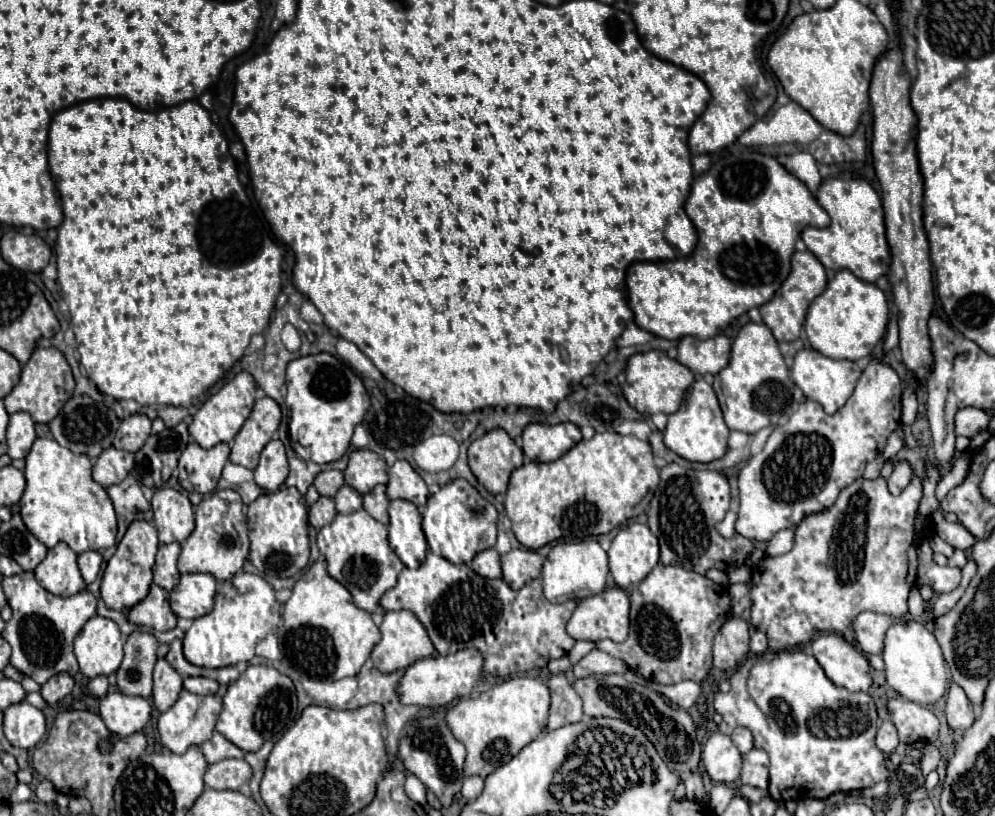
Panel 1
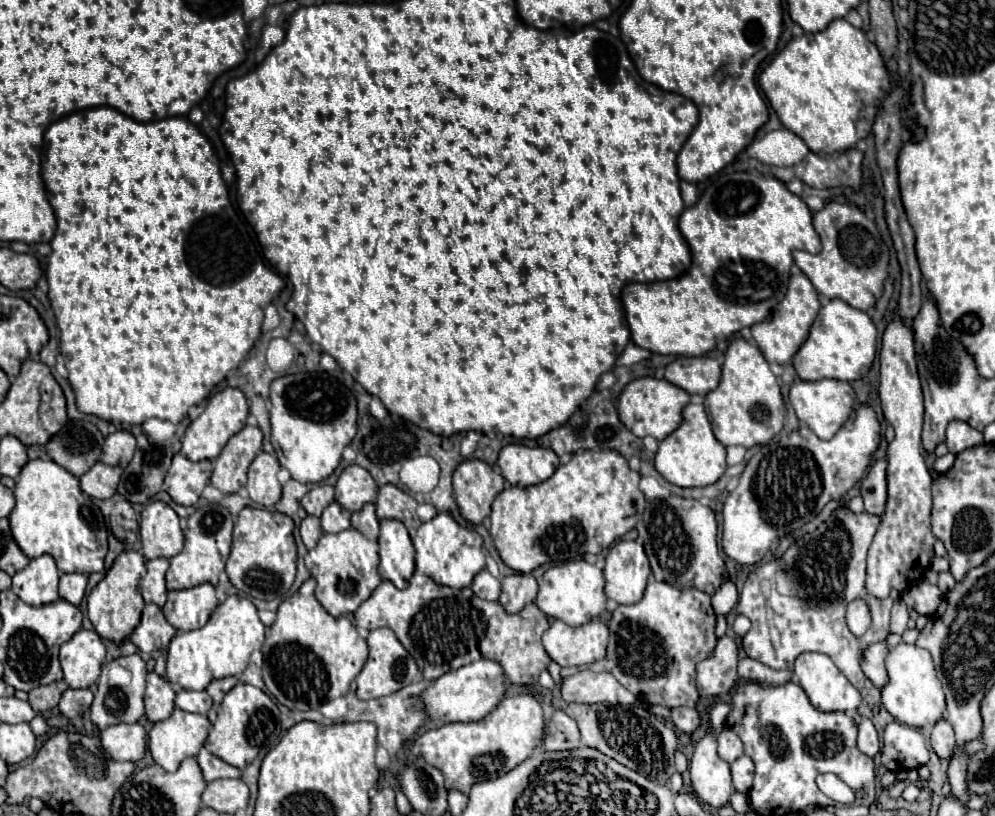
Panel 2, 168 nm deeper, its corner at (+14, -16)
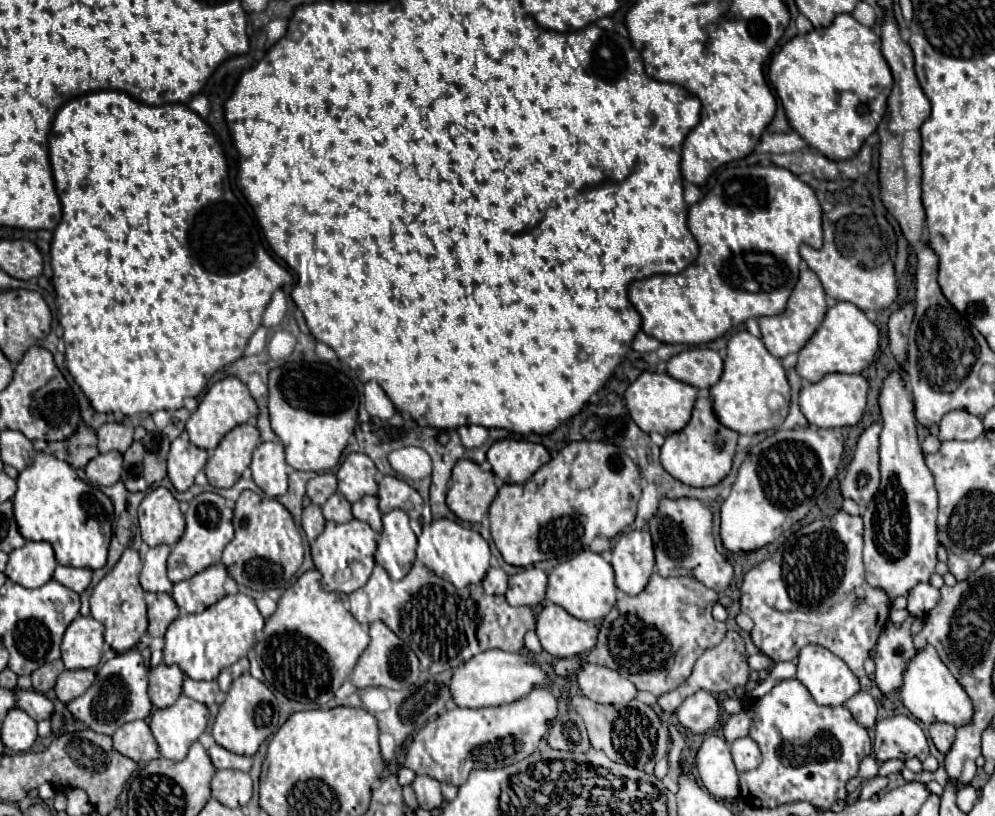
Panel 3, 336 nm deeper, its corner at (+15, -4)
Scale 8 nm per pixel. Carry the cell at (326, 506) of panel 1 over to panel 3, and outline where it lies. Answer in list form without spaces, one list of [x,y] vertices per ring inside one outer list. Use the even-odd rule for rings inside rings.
[[[310,504],[310,506],[304,508],[304,514],[302,514],[302,528],[304,528],[304,532],[306,532],[306,536],[308,536],[310,542],[324,530],[324,524],[326,524],[326,520],[324,520],[324,516],[322,516],[320,506]]]

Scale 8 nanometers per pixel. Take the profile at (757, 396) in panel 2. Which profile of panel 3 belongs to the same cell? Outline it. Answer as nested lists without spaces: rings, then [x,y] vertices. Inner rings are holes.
[[[740,330],[728,340],[728,352],[724,358],[724,374],[718,380],[718,384],[710,388],[710,398],[722,426],[738,434],[758,434],[758,432],[766,432],[770,428],[780,426],[780,422],[784,420],[788,412],[790,386],[786,380],[786,372],[780,364],[780,358],[772,356],[760,338],[752,336],[748,330]],[[772,394],[784,396],[782,408],[776,410],[768,406],[768,400]]]

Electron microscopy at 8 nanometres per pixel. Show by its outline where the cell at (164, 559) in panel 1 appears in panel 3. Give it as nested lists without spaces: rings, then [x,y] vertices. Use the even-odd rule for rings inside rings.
[[[154,546],[144,556],[140,584],[146,592],[170,592],[172,590],[172,582],[166,576],[168,554],[170,554],[170,546]]]

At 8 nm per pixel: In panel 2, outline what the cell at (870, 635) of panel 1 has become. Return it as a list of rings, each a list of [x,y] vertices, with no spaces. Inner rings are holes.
[[[879,642],[879,644],[871,644],[865,652],[863,652],[863,662],[861,668],[865,672],[865,676],[873,682],[873,686],[883,688],[887,684],[887,672],[885,672],[885,656],[889,654],[889,646],[887,642]]]

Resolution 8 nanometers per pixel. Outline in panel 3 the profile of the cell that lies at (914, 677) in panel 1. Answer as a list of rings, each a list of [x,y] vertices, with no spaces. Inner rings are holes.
[[[931,645],[916,652],[916,656],[904,668],[904,682],[898,688],[900,702],[926,726],[932,722],[948,722],[954,726],[968,724],[972,720],[972,702],[950,670],[942,664]]]

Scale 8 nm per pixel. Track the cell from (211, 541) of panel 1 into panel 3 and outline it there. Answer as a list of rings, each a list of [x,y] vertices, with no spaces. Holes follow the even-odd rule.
[[[202,492],[198,494],[188,510],[186,510],[186,532],[184,536],[172,546],[170,558],[168,558],[168,578],[170,582],[182,582],[192,578],[194,574],[206,570],[208,566],[214,566],[222,558],[222,550],[234,536],[232,526],[232,508],[226,506],[226,500],[218,492]]]

